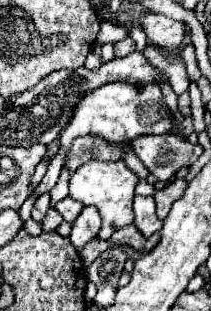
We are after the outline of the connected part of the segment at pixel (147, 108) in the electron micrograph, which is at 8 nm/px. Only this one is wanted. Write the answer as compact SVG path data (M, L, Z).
M107 83L107 85L99 87L97 91L91 91L89 95L85 95L81 99L81 103L77 105L77 111L73 111L73 119L69 121L69 127L61 133L61 147L59 147L58 153L52 159L42 181L34 190L33 197L27 199L27 203L23 203L23 207L19 209L19 217L23 221L30 219L33 201L43 193L49 193L57 184L67 151L75 137L91 133L91 135L103 137L111 143L125 143L125 141L135 139L137 135L149 135L149 133L163 135L163 133L171 133L171 131L173 131L173 117L167 117L165 101L163 101L159 85L155 85L155 83L149 83L149 85Z

